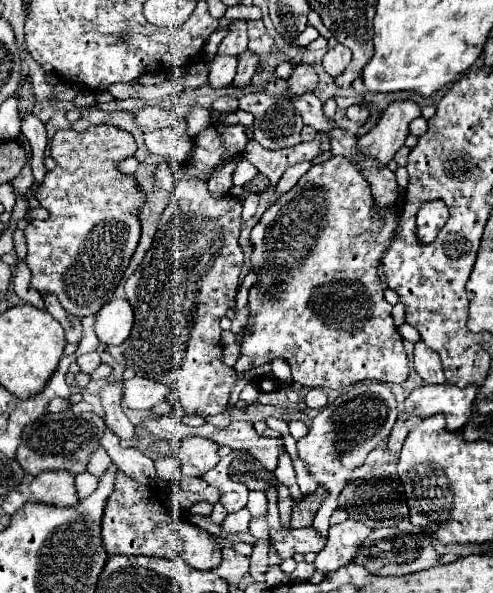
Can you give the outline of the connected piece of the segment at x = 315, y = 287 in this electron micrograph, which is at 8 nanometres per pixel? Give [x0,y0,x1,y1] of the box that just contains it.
[235,155,407,391]

